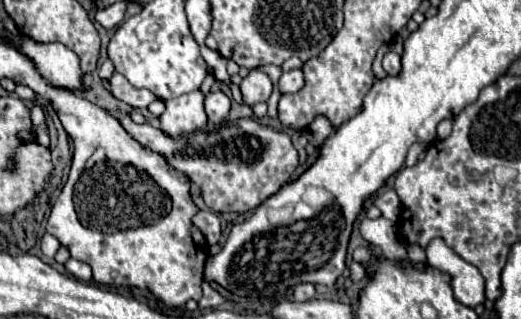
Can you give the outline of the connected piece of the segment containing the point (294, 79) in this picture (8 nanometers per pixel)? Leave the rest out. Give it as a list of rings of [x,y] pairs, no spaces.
[[[293,69],[293,71],[287,71],[281,75],[277,87],[281,93],[297,93],[301,87],[303,87],[303,71],[301,69]]]

